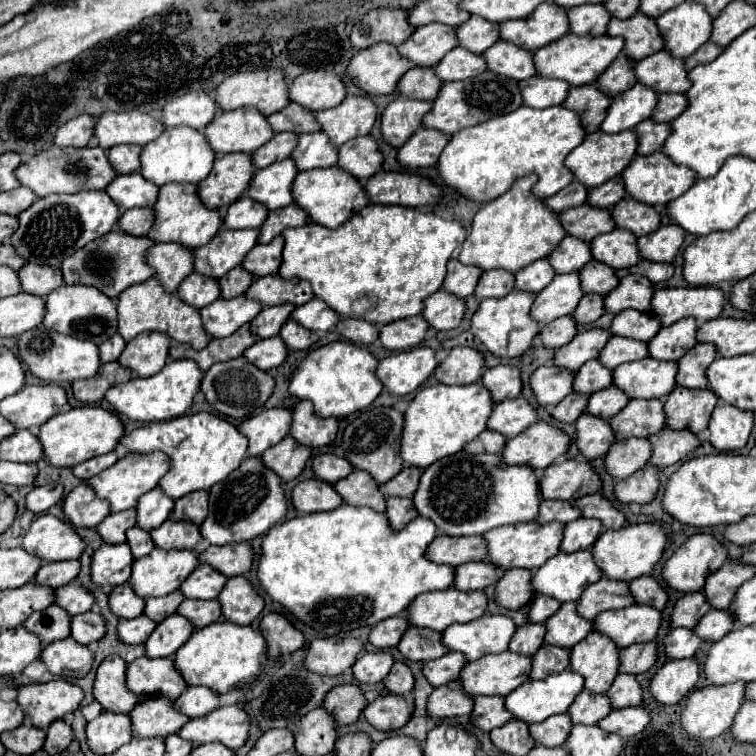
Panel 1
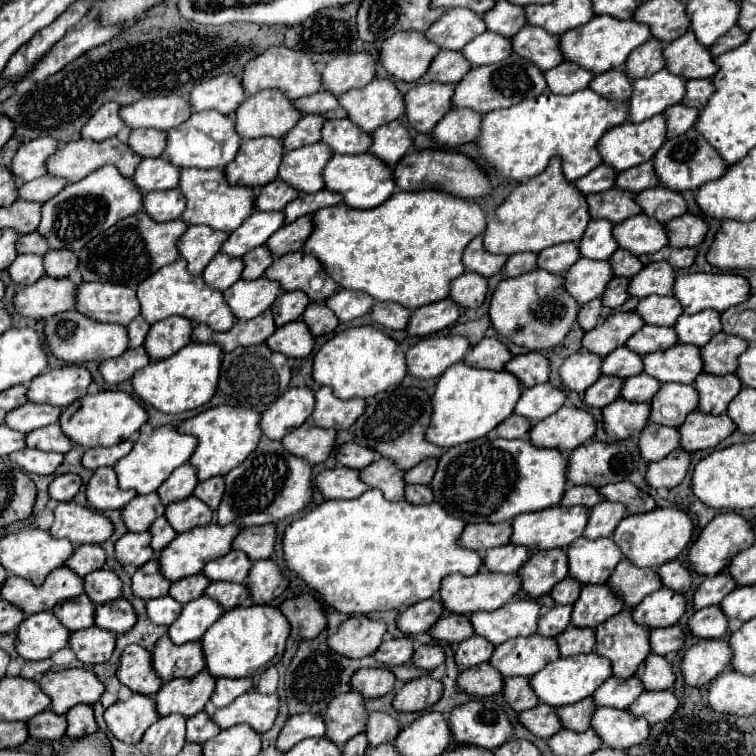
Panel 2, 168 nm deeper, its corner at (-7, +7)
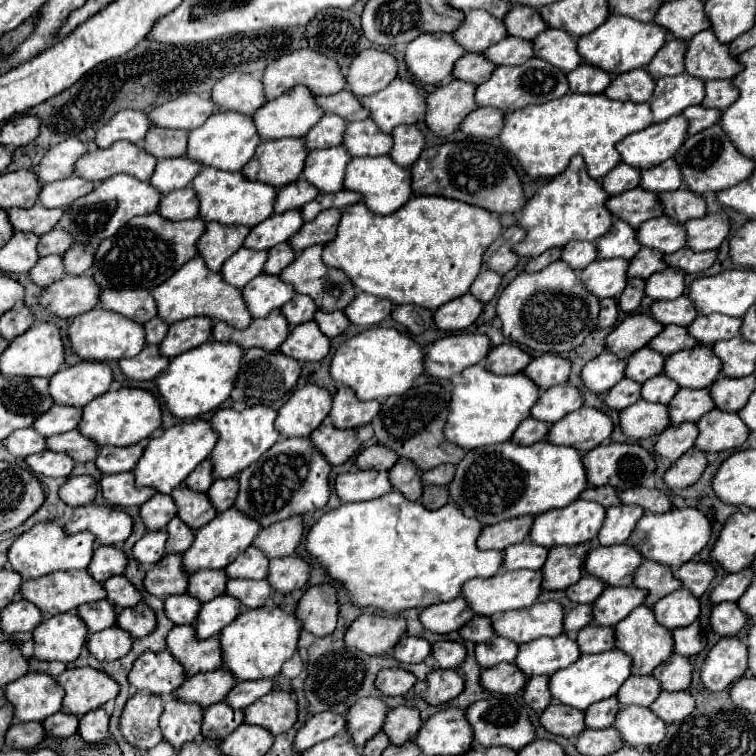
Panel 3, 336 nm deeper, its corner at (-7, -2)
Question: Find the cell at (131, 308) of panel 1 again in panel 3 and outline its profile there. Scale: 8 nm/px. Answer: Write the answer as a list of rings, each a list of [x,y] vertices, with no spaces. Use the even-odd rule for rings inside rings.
[[[200,257],[190,259],[170,279],[152,289],[152,297],[158,307],[158,317],[164,319],[168,325],[188,317],[210,317],[216,321],[224,321],[234,329],[246,329],[252,321],[248,311],[244,311],[244,301],[240,301],[240,289],[228,287],[228,283],[220,279],[220,273],[208,271]]]

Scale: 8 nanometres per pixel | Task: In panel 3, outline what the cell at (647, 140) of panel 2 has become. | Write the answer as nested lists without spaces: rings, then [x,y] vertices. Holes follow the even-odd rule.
[[[682,115],[654,123],[642,131],[636,131],[616,145],[622,163],[642,169],[650,169],[670,159],[686,137],[686,119]]]

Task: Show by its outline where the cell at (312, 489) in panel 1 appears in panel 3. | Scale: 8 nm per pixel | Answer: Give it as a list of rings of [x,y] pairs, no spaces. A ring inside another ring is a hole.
[[[348,471],[336,477],[334,481],[336,495],[342,503],[370,501],[388,491],[392,491],[386,471]]]

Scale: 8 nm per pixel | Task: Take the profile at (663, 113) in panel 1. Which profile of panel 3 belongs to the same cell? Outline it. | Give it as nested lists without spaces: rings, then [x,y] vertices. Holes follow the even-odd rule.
[[[706,81],[704,99],[700,105],[724,111],[724,107],[728,107],[734,99],[736,99],[736,89],[732,87],[730,81]]]

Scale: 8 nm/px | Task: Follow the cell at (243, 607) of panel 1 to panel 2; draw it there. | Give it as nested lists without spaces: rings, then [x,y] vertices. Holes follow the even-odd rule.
[[[256,560],[250,574],[248,574],[248,586],[254,596],[256,604],[266,604],[280,596],[288,588],[288,578],[278,568],[274,560]]]

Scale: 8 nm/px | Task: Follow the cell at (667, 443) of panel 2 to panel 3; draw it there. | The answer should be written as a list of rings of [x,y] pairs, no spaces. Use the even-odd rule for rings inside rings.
[[[682,423],[682,425],[672,425],[668,429],[664,429],[654,445],[654,451],[668,459],[670,463],[674,463],[682,453],[686,453],[694,441],[696,441],[696,425],[694,423]]]

